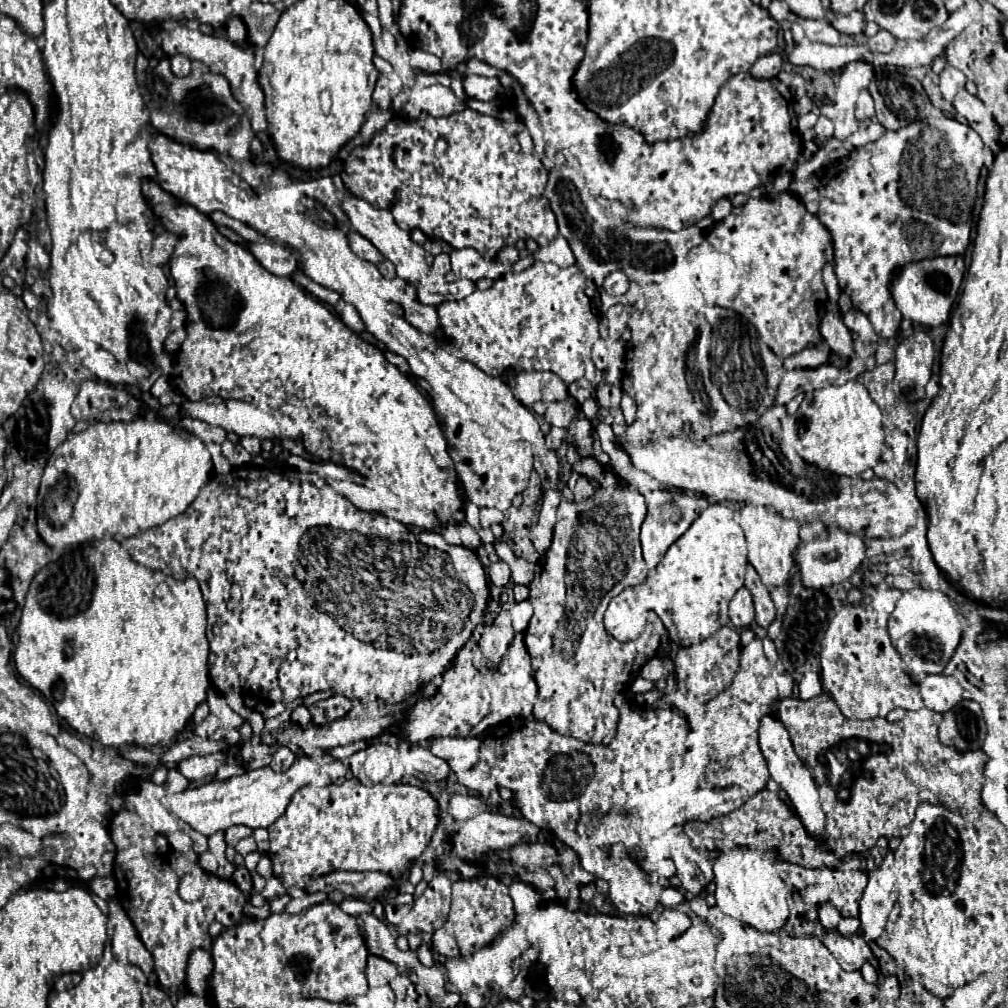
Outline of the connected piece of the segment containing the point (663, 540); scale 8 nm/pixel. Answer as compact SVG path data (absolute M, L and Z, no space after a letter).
M661 489L653 491L647 497L647 517L641 525L641 547L647 569L653 569L661 561L667 547L689 527L697 511L699 511L699 497L683 489Z

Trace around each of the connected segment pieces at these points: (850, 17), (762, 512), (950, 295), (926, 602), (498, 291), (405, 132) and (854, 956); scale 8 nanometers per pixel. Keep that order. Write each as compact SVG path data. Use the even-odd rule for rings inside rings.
M853 11L853 13L847 13L847 15L839 15L831 21L831 25L843 33L843 35L857 35L857 33L863 33L865 31L865 19L859 11Z
M745 503L739 511L739 525L747 539L747 561L755 569L755 573L761 577L763 585L767 589L777 587L787 591L787 579L791 577L791 569L793 569L791 553L799 545L799 537L797 537L799 523L795 519L781 517L771 509Z
M961 255L953 257L933 257L933 259L921 259L915 263L909 263L901 269L895 283L891 283L889 293L902 315L902 319L908 319L920 325L941 325L947 321L951 303L957 297L957 291L963 281L963 259Z
M927 587L903 591L889 619L891 641L913 675L941 673L943 667L949 663L955 647L959 645L961 633L963 633L961 611L955 605L951 605L949 597L943 591L933 591Z
M535 261L531 267L523 271L511 271L505 273L501 279L493 281L493 285L485 291L475 289L469 297L445 303L445 309L441 311L441 323L445 327L445 335L455 341L455 345L467 347L469 343L477 343L477 347L467 347L467 359L475 361L485 373L497 375L497 369L505 369L505 365L517 365L517 369L529 369L540 371L537 373L555 373L565 385L585 377L591 387L597 387L603 383L603 373L595 369L591 363L591 345L599 337L597 331L597 319L593 311L593 299L589 295L587 281L583 281L581 269L577 265L559 267L555 263L541 263Z
M471 109L441 119L427 115L407 123L389 121L385 129L381 129L367 145L355 147L347 155L345 173L359 183L365 201L371 205L375 205L375 189L395 189L395 203L391 209L399 225L409 229L417 227L427 237L441 239L456 249L475 247L485 259L493 259L501 247L513 245L515 241L523 241L527 237L535 239L539 245L545 245L559 235L555 215L543 201L547 169L543 167L541 159L535 153L523 153L517 139L511 137L501 119L481 115ZM439 137L449 143L443 159L433 157L433 147ZM395 167L399 167L401 173L395 173Z
M825 933L821 937L821 941L831 951L831 955L839 959L839 963L841 963L841 967L845 971L857 971L857 969L861 969L861 965L867 959L865 943L861 941L861 937L855 937L855 935L847 935L845 937L845 935Z

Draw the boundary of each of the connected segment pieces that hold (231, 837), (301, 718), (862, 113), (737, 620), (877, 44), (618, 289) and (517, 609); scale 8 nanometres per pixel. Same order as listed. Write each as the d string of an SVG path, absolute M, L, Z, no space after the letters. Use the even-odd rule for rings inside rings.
M229 827L225 831L225 841L227 841L227 845L235 845L235 841L239 841L243 837L249 837L251 833L253 831L249 827Z
M301 703L299 707L295 707L295 709L293 709L293 713L291 713L291 721L299 723L301 727L309 725L309 709L307 709L307 707Z
M863 91L857 99L857 107L855 107L855 117L857 119L865 119L865 117L873 117L873 101L869 97L867 91Z
M741 587L729 601L729 623L733 627L745 627L753 621L753 603L745 587Z
M877 31L873 37L867 39L867 47L875 53L889 53L895 47L895 37L887 31Z
M613 271L605 277L605 283L602 287L609 293L609 295L623 295L627 291L627 285L629 285L629 279L623 271Z
M511 599L507 605L509 605L507 613L509 613L509 617L511 617L513 629L515 629L515 631L525 631L525 629L527 629L527 623L529 623L529 619L531 619L531 615L533 615L531 603L529 603L529 601L515 603L515 601Z

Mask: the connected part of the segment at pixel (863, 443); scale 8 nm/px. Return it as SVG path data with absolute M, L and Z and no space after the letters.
M861 381L813 391L783 427L801 433L801 457L807 463L847 477L857 477L865 469L873 469L886 447L882 411Z

